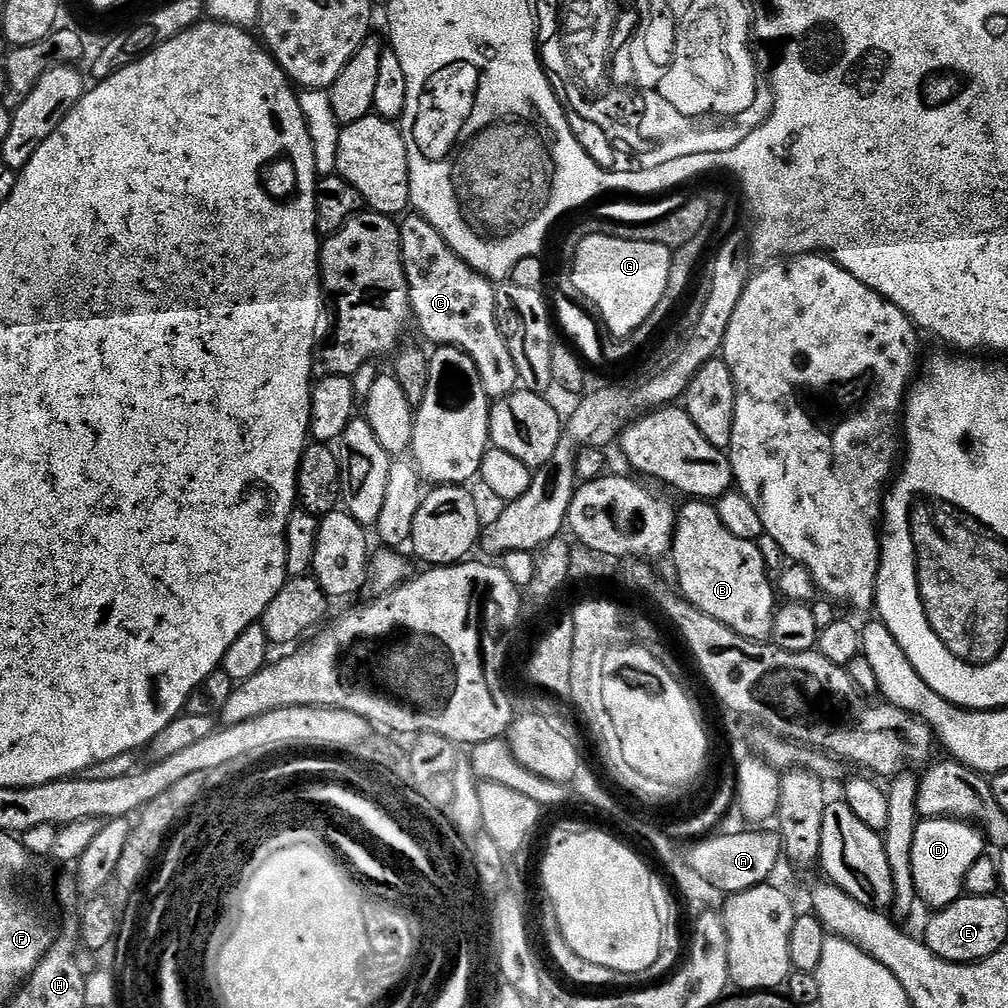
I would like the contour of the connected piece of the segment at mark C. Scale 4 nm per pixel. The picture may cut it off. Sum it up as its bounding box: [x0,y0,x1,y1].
[399,214,520,401]

